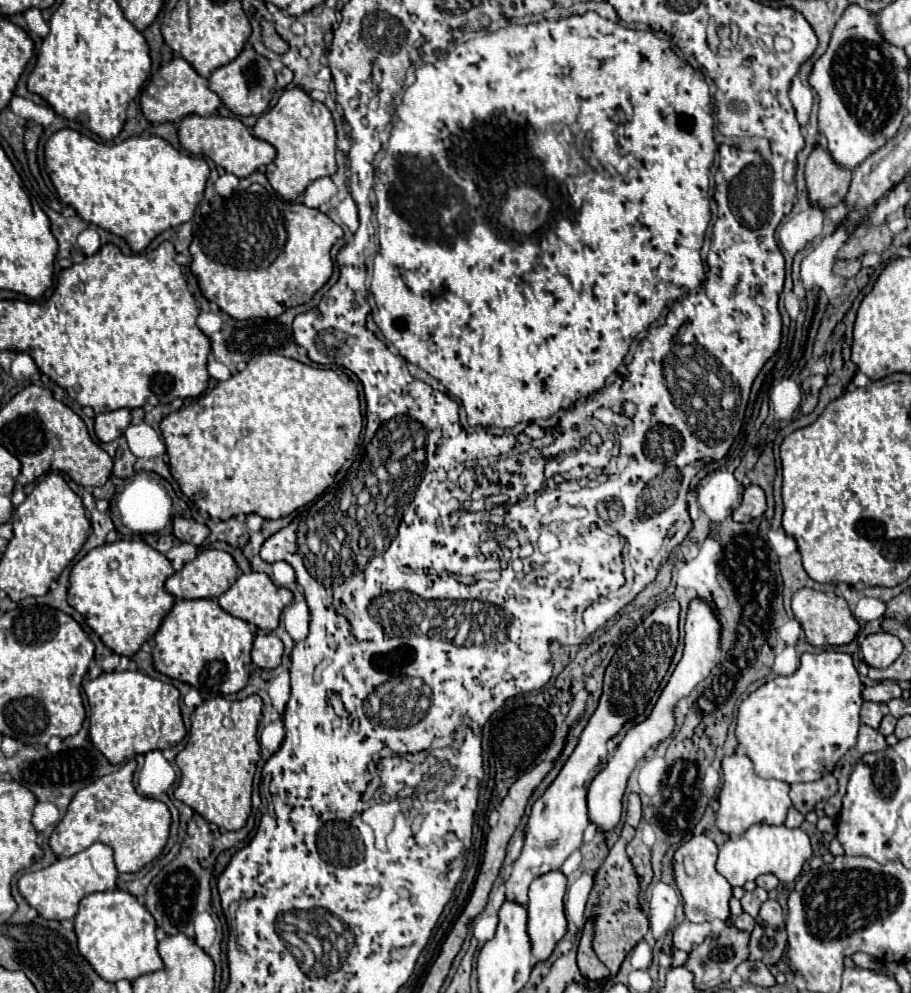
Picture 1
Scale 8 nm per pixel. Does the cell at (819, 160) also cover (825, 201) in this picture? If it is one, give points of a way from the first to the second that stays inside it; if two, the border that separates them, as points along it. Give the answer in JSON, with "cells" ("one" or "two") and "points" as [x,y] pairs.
{"cells":"one","points":[[817,181]]}

